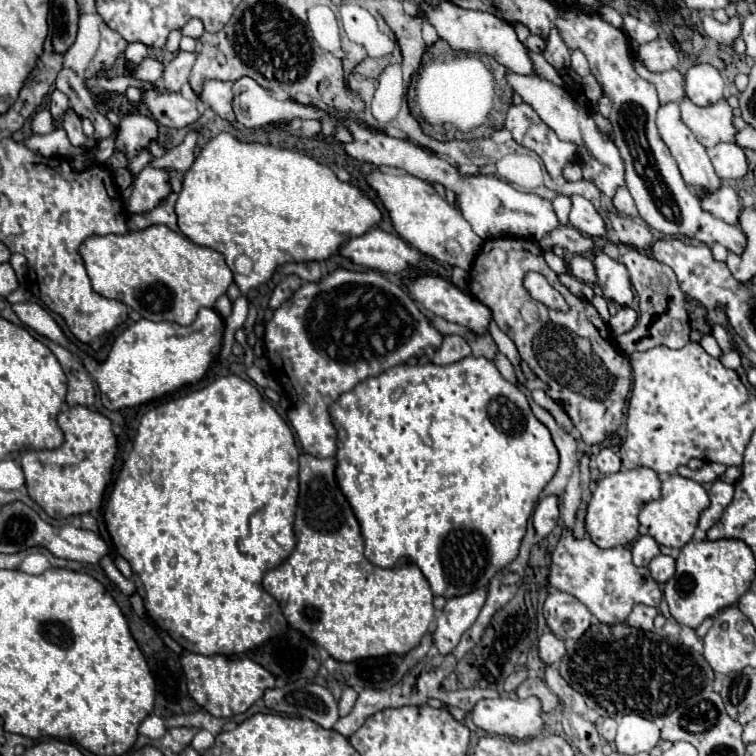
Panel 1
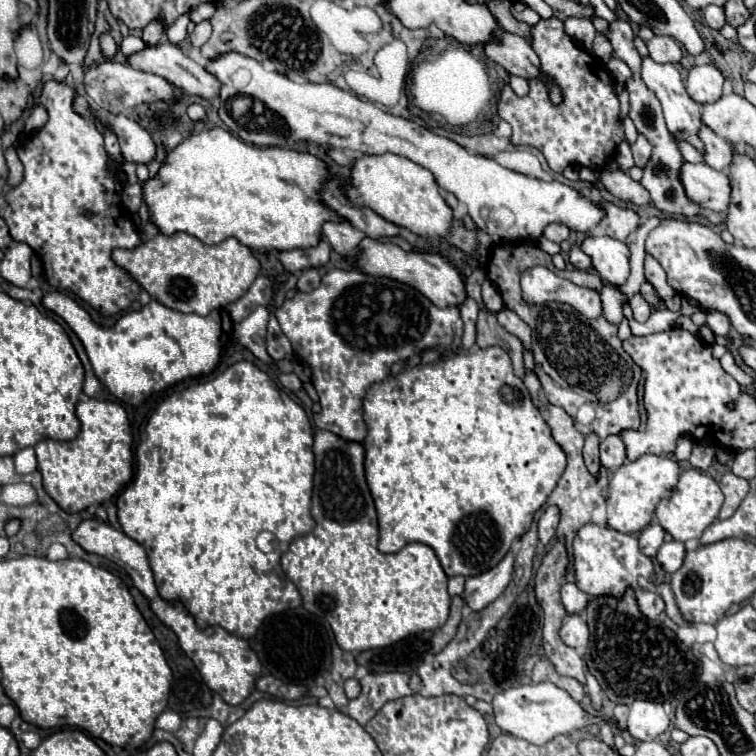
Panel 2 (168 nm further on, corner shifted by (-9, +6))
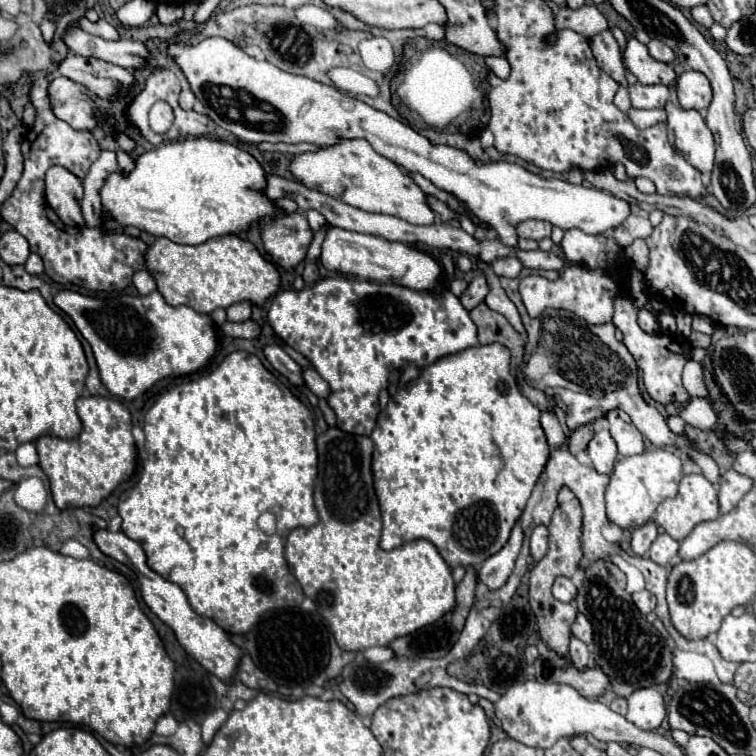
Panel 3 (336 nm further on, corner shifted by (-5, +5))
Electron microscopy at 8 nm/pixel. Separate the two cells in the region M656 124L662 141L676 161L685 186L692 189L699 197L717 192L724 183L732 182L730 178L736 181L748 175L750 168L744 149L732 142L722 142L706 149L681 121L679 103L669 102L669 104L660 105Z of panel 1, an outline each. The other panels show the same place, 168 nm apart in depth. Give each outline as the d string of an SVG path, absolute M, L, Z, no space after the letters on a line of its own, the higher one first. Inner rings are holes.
M669 102L669 104L660 105L656 124L662 141L666 144L666 147L670 150L670 154L676 161L680 175L684 179L685 186L688 186L688 189L692 189L693 193L699 197L720 190L720 187L722 187L725 182L716 175L705 146L702 146L702 144L696 140L692 131L681 121L679 103Z
M722 142L707 148L708 156L714 166L716 175L725 183L743 179L750 170L748 158L742 147L732 142Z

